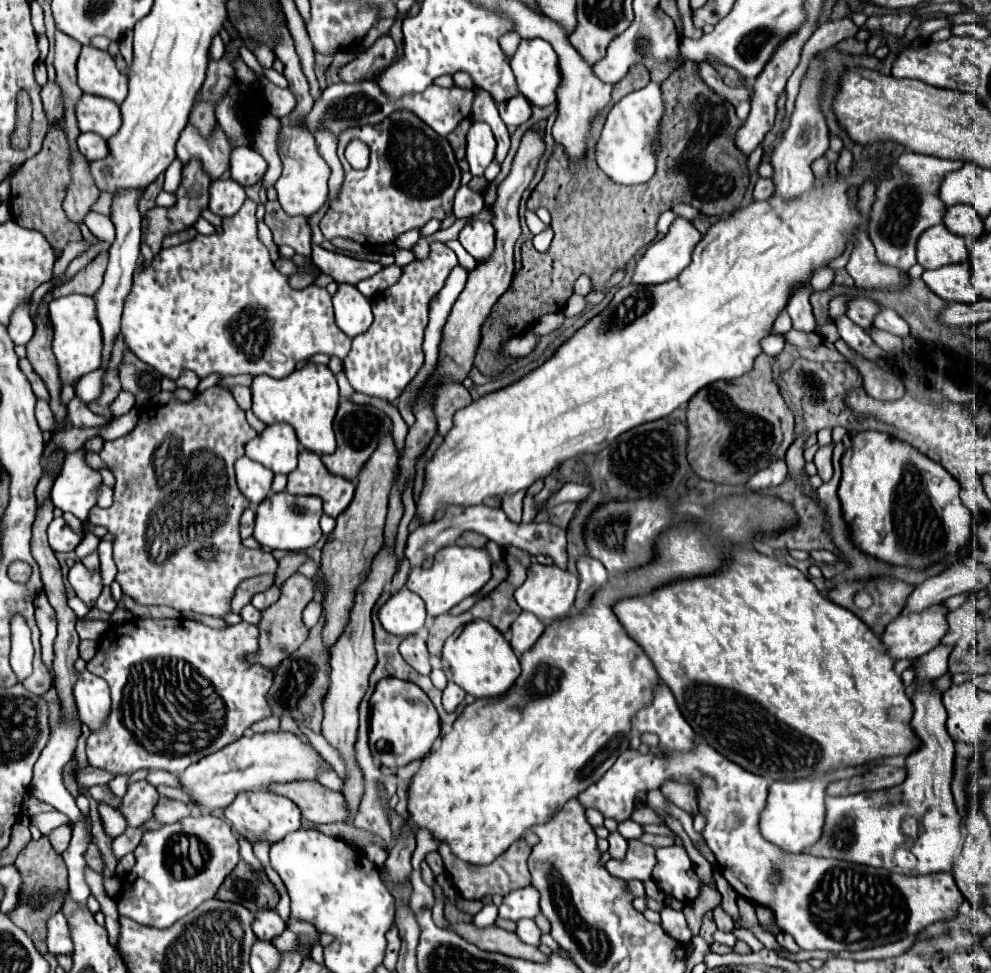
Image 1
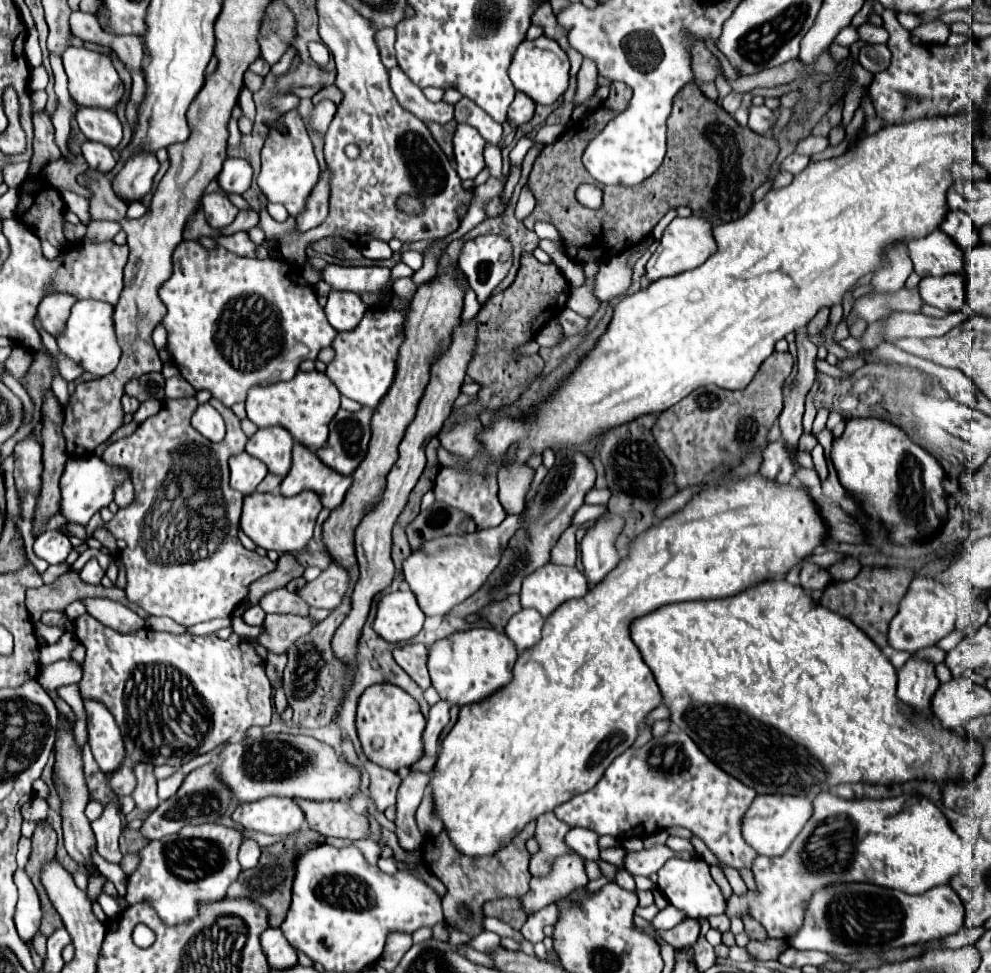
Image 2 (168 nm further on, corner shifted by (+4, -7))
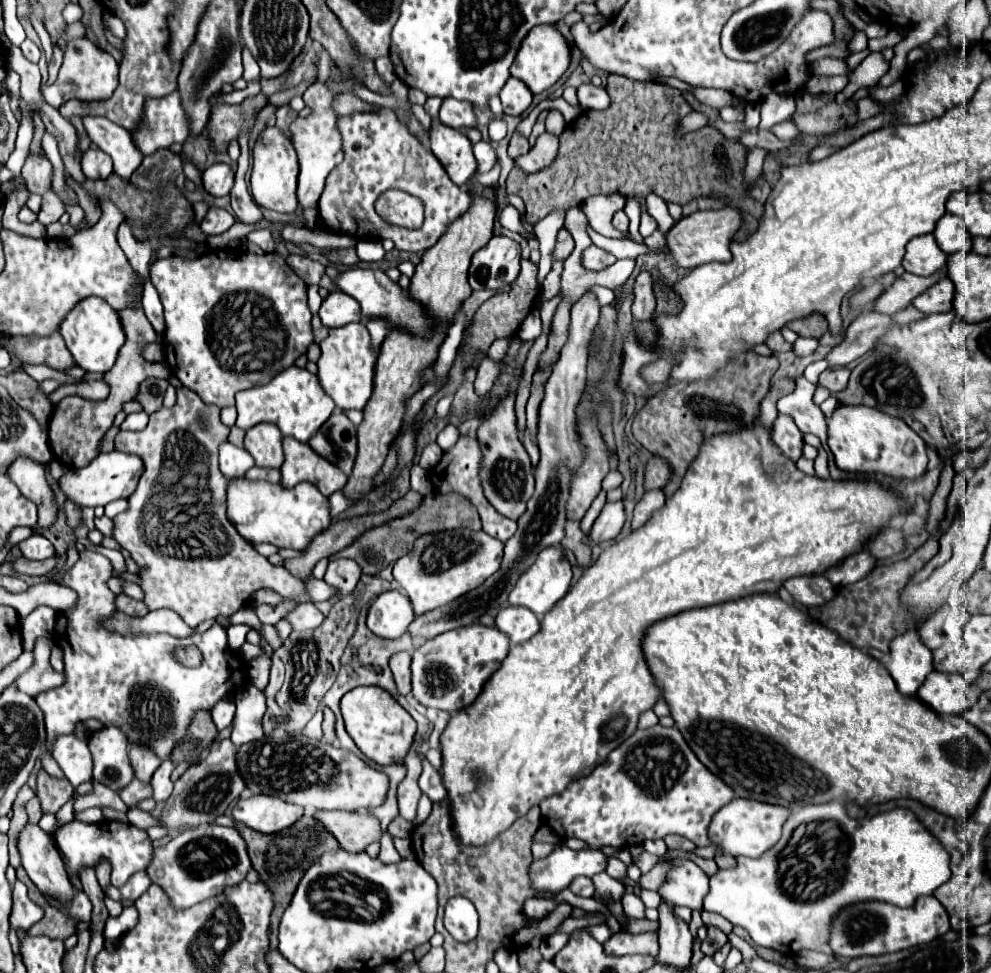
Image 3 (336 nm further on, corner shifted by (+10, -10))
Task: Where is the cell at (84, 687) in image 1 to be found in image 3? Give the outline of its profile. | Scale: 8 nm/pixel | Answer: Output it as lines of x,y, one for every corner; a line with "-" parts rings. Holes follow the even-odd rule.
110,726
92,732
88,736
88,748
94,760
94,782
122,790
134,778
128,760
128,740
120,730
112,730

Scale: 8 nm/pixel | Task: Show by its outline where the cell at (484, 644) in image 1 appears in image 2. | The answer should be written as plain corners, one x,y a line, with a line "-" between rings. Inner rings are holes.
496,629
456,631
450,637
436,641
428,649
428,673
440,699
462,707
486,699
510,683
516,657
518,653
514,643
510,643
510,639
506,639
506,635

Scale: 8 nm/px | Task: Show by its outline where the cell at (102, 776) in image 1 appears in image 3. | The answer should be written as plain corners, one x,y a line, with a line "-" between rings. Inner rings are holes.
134,778
134,780
132,780
126,788
122,788
118,794
120,794
120,798
124,800
126,806
136,806
140,800
152,796
152,788
140,784
140,782

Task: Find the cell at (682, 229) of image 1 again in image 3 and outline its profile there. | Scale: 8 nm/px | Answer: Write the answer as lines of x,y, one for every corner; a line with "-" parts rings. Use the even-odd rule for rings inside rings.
722,208
722,210
698,210
690,216
678,220
670,232
666,234
666,248
672,254
672,260
678,268
694,268
708,262
730,262
728,244
736,230
742,224
742,216
738,210

